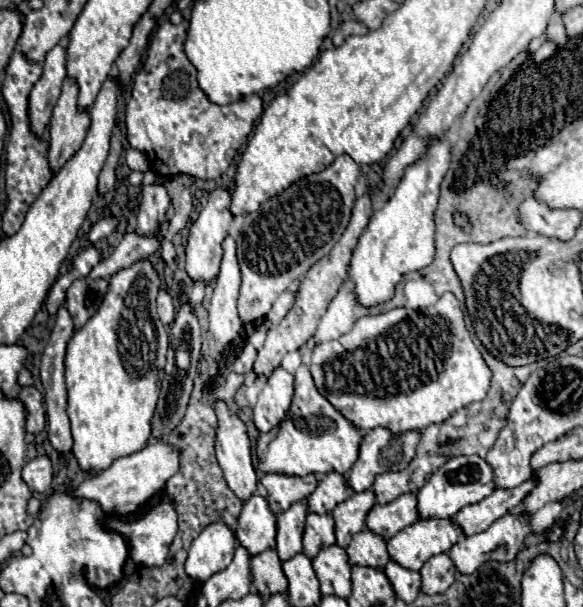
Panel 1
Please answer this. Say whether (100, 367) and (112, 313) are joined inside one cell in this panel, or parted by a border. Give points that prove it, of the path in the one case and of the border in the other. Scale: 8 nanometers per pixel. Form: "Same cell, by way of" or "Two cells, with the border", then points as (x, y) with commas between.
Same cell, by way of (100, 339)

